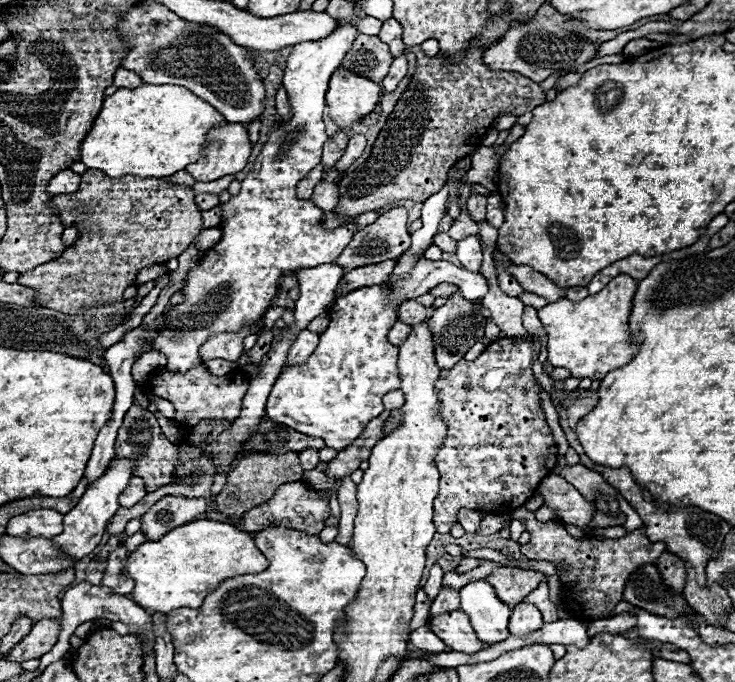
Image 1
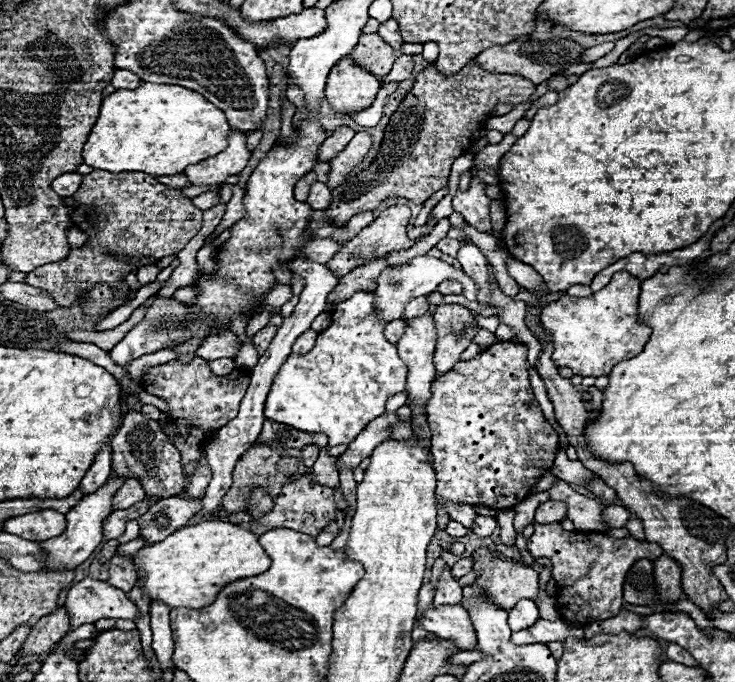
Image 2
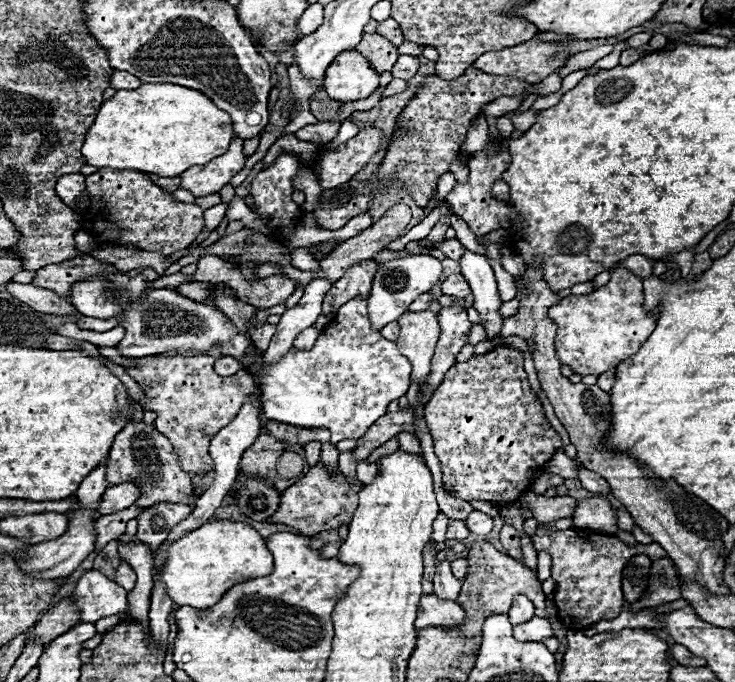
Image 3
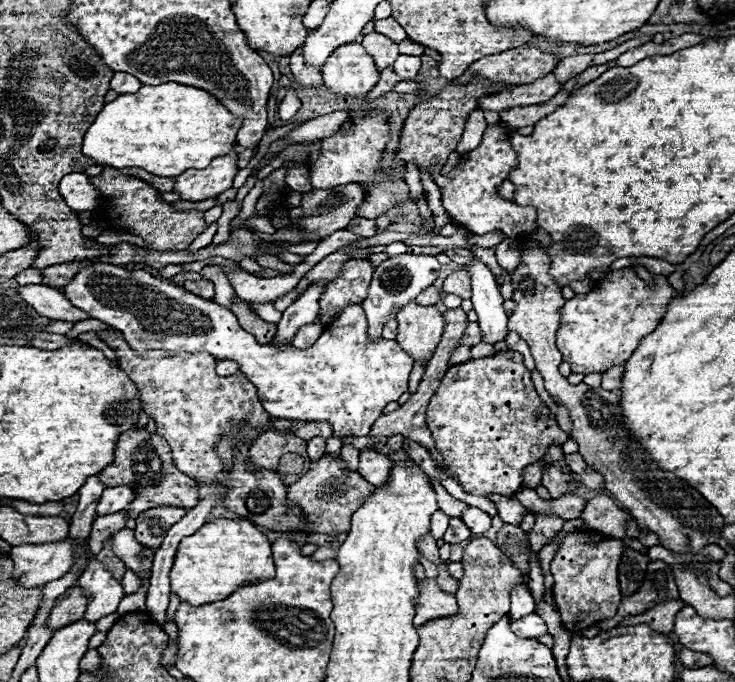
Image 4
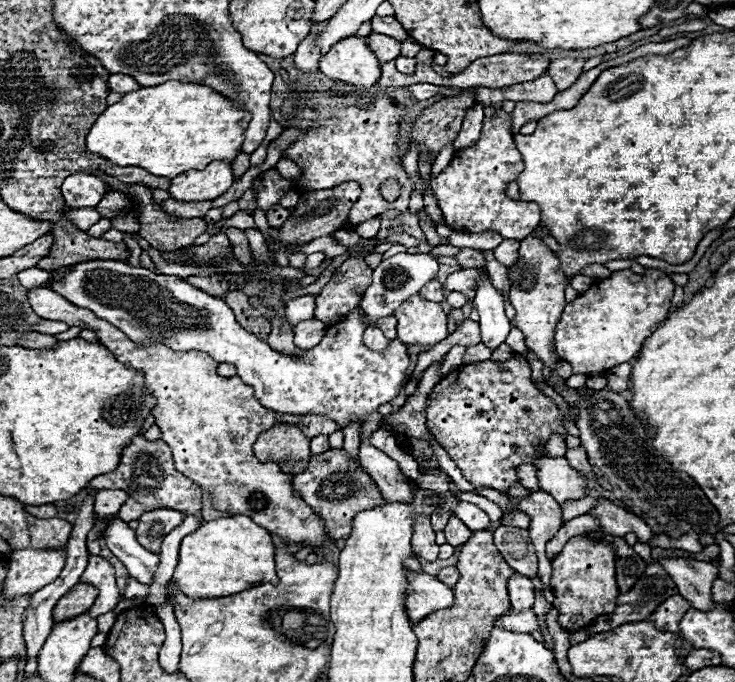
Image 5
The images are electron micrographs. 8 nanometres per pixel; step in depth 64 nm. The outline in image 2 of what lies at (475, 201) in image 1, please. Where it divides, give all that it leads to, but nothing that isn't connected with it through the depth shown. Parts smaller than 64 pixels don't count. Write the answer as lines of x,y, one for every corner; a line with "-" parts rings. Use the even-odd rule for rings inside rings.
472,180
468,192
456,192
454,210
460,212
468,224
476,226
480,232
492,230
490,224
490,198
484,194
486,184
480,180

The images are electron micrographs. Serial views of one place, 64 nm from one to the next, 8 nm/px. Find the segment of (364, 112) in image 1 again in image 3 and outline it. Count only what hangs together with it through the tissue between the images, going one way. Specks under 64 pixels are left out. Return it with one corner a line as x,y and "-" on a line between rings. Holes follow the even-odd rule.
356,50
342,52
326,70
324,90
338,104
364,100
376,88
378,74

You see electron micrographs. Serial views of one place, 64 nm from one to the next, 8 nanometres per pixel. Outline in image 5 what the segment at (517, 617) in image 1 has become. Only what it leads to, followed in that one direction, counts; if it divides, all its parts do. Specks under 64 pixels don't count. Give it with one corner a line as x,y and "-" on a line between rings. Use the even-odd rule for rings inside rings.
514,574
508,582
508,594
510,594
510,604
514,612
522,612
522,610
532,610
534,604
534,586
530,582
528,576
522,574

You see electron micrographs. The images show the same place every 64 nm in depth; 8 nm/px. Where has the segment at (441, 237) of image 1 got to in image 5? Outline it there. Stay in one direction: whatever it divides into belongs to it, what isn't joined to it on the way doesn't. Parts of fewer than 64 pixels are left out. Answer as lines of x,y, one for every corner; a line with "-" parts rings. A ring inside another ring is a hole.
462,248
454,258
458,260
458,264
462,268
484,268
486,266
482,252
474,250
474,248

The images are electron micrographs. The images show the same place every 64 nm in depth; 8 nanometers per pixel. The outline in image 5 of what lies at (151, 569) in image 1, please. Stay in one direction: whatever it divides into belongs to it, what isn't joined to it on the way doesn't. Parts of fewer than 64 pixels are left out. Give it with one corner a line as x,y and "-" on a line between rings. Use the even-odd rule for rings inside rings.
244,514
204,522
196,532
182,540
174,584
192,600
224,598
246,588
278,582
274,568
274,544
270,532

